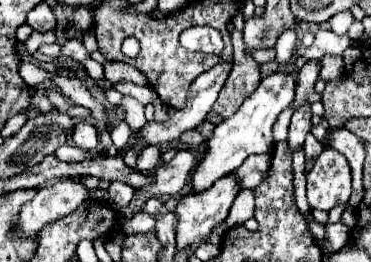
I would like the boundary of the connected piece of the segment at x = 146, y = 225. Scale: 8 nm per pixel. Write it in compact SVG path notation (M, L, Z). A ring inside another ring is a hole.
M138 213L130 221L127 221L123 226L123 233L125 235L132 235L134 233L142 233L149 231L155 227L156 220L148 213Z

